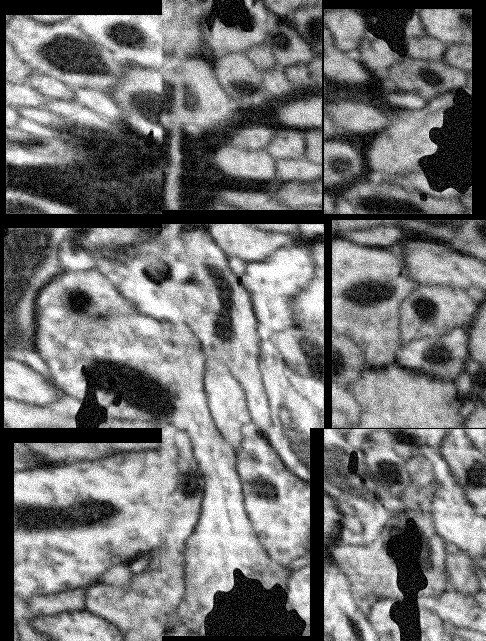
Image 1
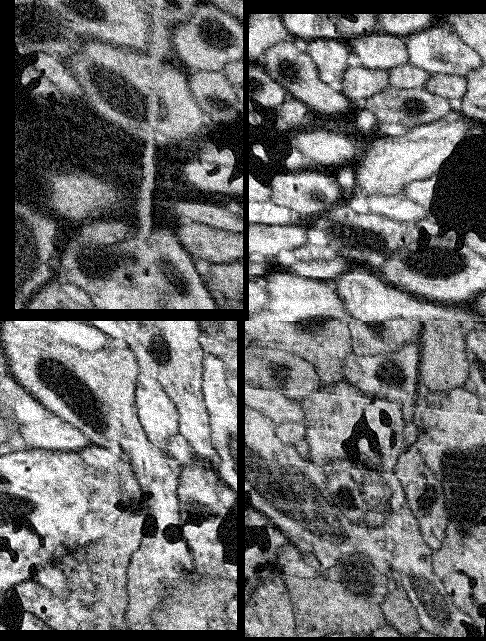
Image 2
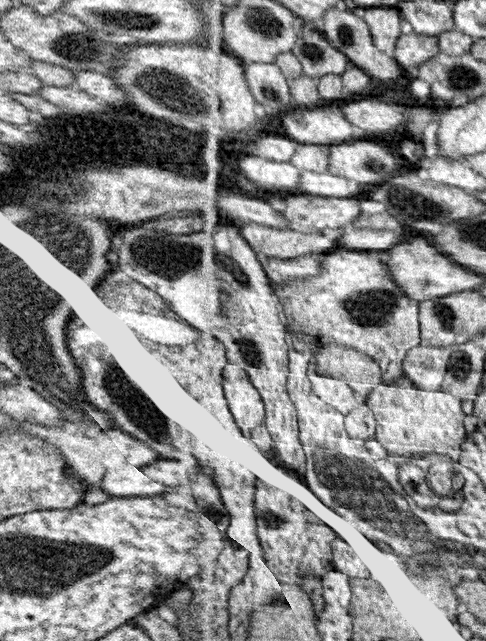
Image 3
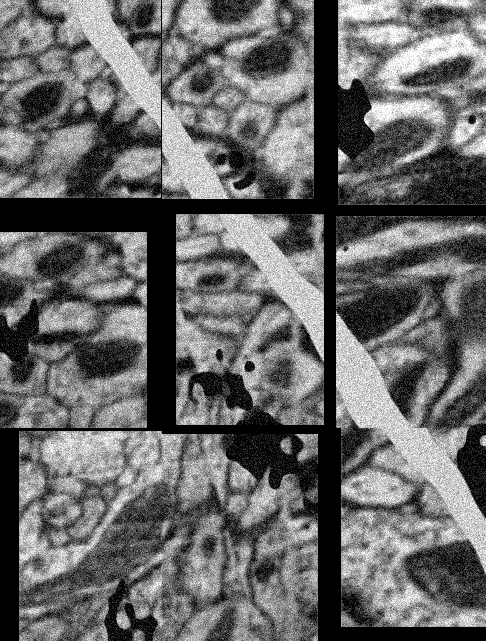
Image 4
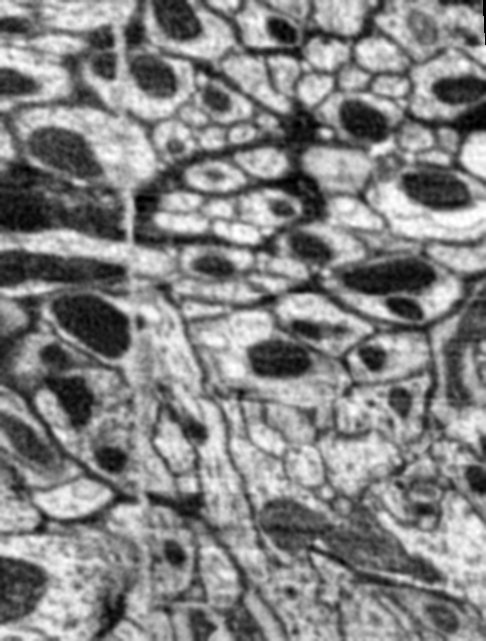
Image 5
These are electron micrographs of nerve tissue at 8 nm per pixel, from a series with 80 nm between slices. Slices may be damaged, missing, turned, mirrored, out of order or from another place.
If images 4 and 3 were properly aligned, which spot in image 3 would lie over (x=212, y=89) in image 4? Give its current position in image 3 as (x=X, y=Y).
(x=298, y=56)

